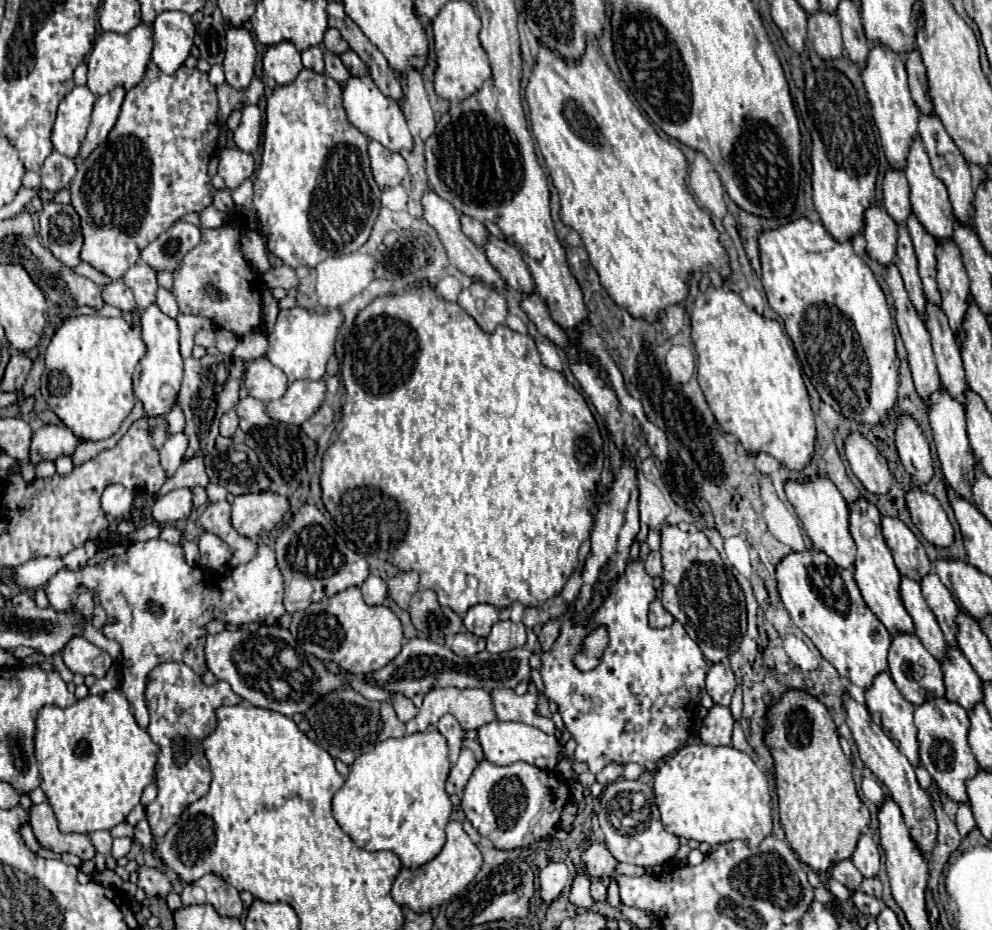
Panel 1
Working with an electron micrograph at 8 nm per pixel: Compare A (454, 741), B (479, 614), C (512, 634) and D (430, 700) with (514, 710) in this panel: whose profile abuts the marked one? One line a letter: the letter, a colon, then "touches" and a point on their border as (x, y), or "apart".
A: apart
B: apart
C: apart
D: touches (492, 706)

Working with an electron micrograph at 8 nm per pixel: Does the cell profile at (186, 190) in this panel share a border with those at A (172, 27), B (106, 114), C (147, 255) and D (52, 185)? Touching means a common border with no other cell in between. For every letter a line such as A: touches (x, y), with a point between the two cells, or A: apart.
A: touches (164, 71)
B: touches (109, 130)
C: touches (155, 239)
D: touches (73, 176)

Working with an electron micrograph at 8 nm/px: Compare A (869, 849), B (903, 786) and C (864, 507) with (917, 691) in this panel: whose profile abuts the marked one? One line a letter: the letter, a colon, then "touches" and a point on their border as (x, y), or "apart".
A: apart
B: apart
C: touches (902, 631)

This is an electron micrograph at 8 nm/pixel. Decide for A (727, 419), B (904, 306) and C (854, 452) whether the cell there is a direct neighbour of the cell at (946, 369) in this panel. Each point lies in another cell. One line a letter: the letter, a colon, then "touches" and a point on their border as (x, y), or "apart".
A: apart
B: touches (933, 352)
C: apart

